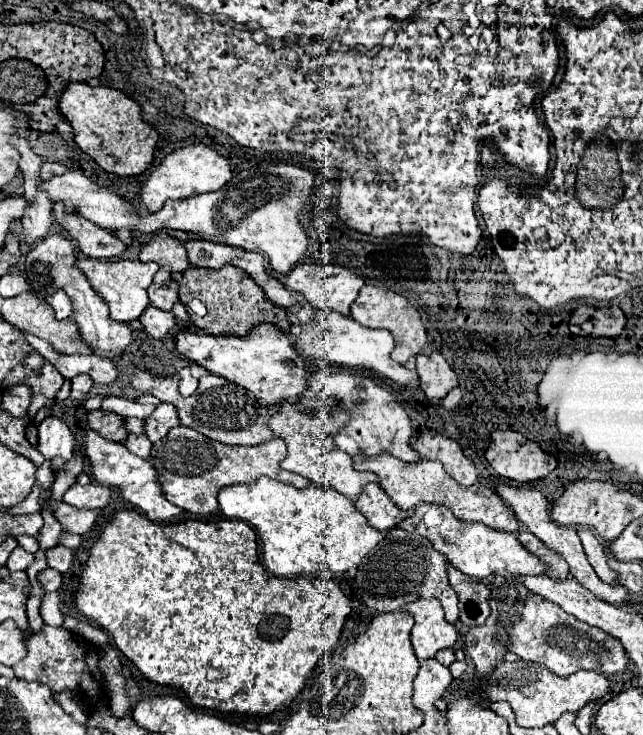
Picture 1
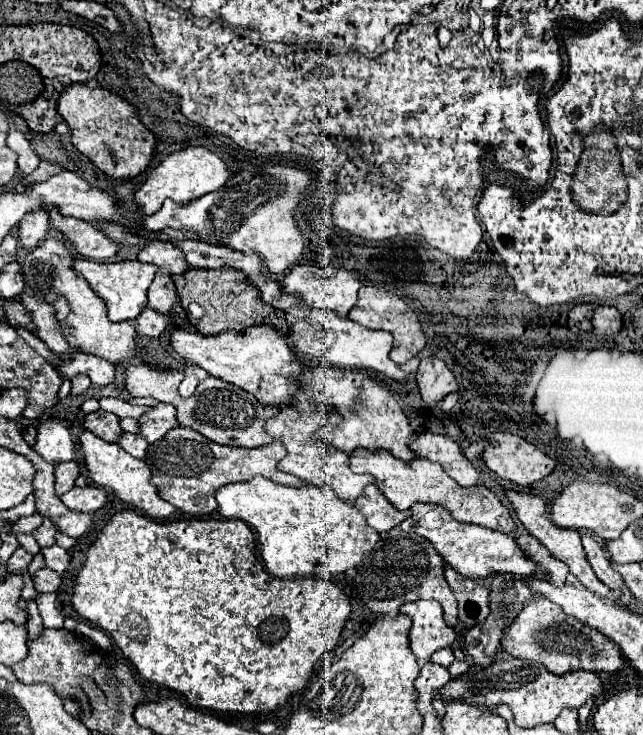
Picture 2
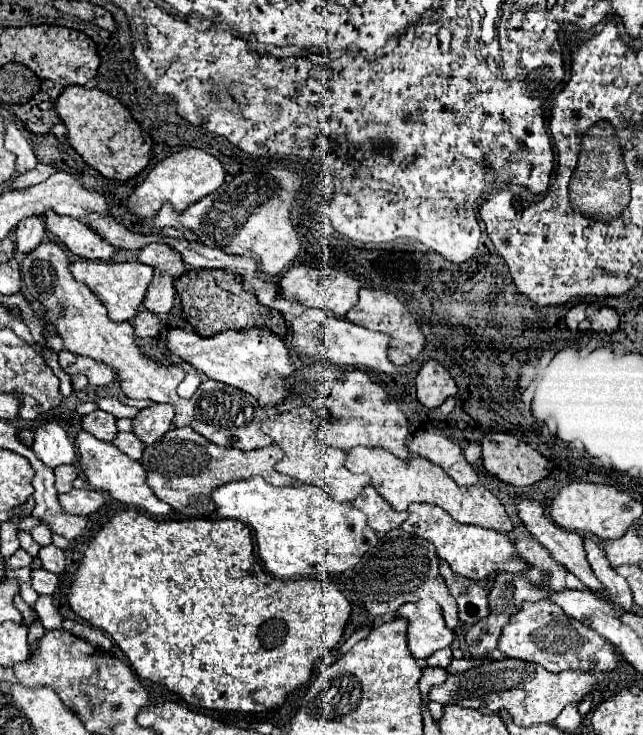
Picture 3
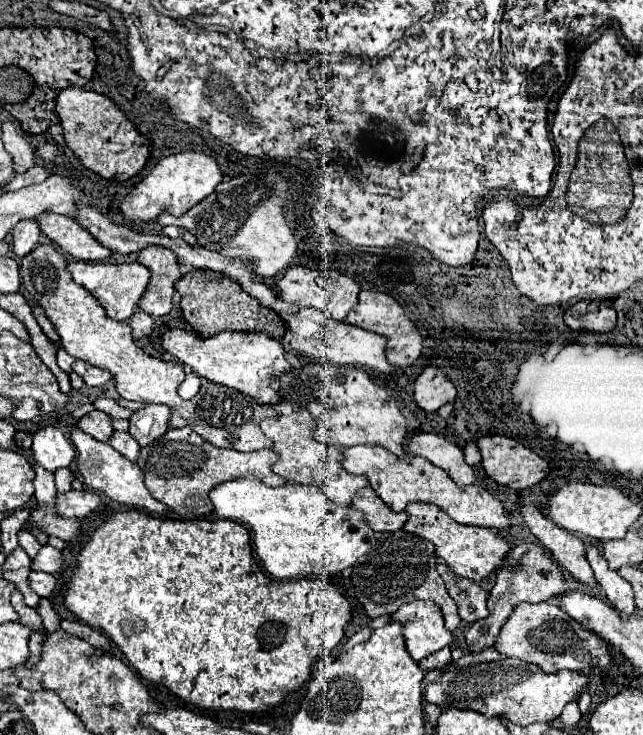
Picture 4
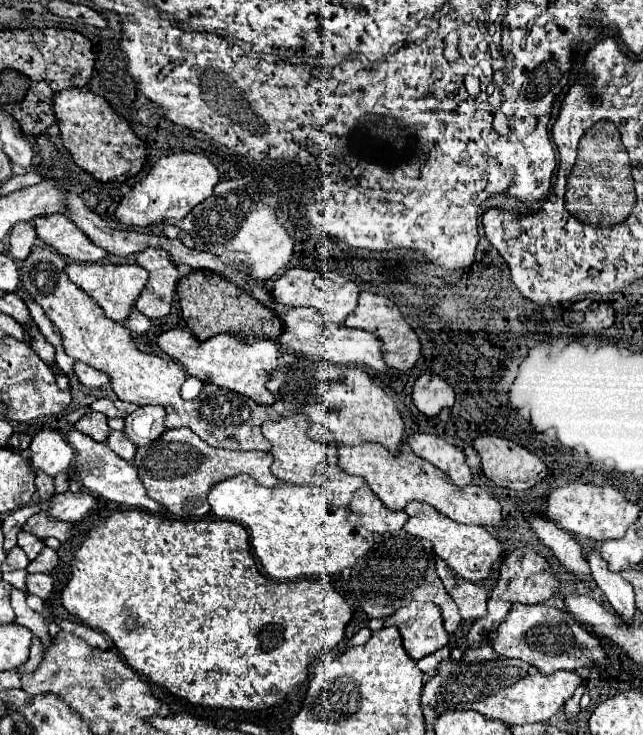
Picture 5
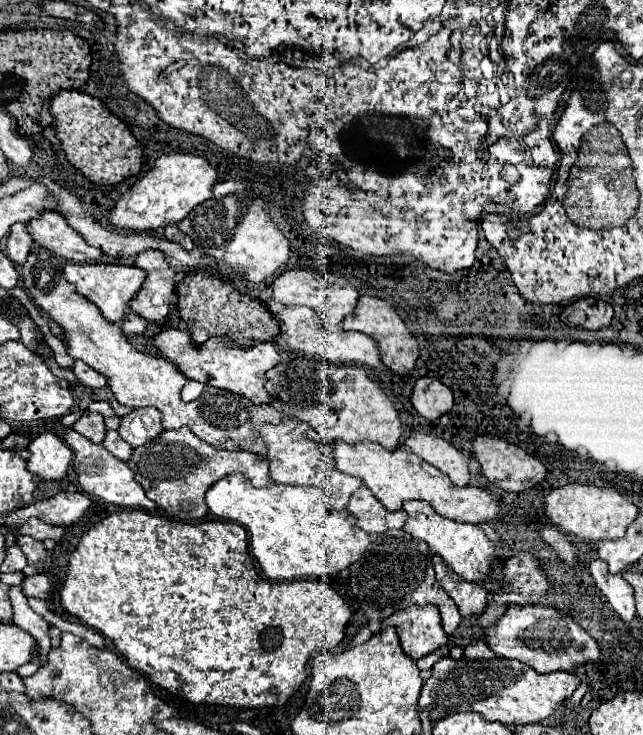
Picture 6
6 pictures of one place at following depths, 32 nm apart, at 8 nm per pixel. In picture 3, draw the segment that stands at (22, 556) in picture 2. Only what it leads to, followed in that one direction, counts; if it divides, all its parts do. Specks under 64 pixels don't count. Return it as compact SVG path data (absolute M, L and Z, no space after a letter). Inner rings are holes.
M18 548L18 550L6 560L6 570L18 570L18 568L24 568L24 566L30 566L30 562L32 562L32 556L30 556L26 550Z

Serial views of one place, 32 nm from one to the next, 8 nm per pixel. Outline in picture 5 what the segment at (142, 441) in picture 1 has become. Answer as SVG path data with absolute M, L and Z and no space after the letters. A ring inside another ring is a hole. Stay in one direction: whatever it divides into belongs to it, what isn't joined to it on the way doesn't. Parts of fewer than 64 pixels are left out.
M112 430L106 442L108 442L108 446L110 446L118 456L122 456L124 460L134 460L138 446L132 444L132 442L128 440L128 436L124 436L124 432Z

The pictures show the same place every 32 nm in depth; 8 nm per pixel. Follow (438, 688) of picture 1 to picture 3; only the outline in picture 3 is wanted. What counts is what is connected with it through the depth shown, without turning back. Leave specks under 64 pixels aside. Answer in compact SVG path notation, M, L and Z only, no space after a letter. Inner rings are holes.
M424 666L422 668L422 678L418 680L418 690L422 694L422 704L420 704L422 712L428 710L428 704L430 704L428 692L430 692L430 688L434 688L436 684L442 684L444 678L448 678L448 672L444 668L438 668L438 666Z

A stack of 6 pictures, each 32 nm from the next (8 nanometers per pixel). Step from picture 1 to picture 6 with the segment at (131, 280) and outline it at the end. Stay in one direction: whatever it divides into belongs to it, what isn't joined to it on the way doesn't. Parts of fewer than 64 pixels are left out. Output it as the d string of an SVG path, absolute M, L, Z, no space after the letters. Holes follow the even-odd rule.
M70 262L64 266L66 280L76 286L76 290L86 296L90 302L94 302L102 316L112 322L124 320L128 314L128 304L136 296L136 292L142 288L146 280L146 272L136 266L114 266L114 264L88 264L88 262Z

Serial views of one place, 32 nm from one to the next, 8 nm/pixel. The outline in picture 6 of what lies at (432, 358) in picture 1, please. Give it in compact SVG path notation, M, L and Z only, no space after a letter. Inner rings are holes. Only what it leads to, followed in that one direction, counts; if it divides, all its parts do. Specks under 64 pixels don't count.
M424 376L414 384L412 392L412 406L426 418L426 420L436 420L444 412L450 412L454 404L454 394L452 390L442 384L438 378Z

